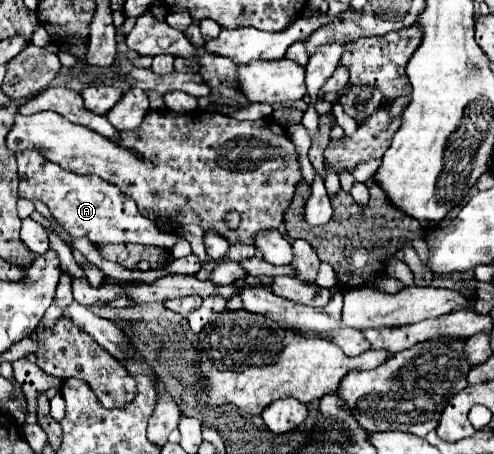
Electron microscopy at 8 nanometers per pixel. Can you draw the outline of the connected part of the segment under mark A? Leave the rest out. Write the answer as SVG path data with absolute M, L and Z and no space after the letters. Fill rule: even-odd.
M17 151L19 165L19 195L25 199L41 199L53 219L71 235L71 237L89 237L93 245L103 243L143 243L159 245L171 249L182 237L176 233L159 231L155 221L141 217L137 205L131 197L123 195L121 189L113 183L107 183L101 177L89 175L79 177L63 171L59 165L47 161L37 151Z

